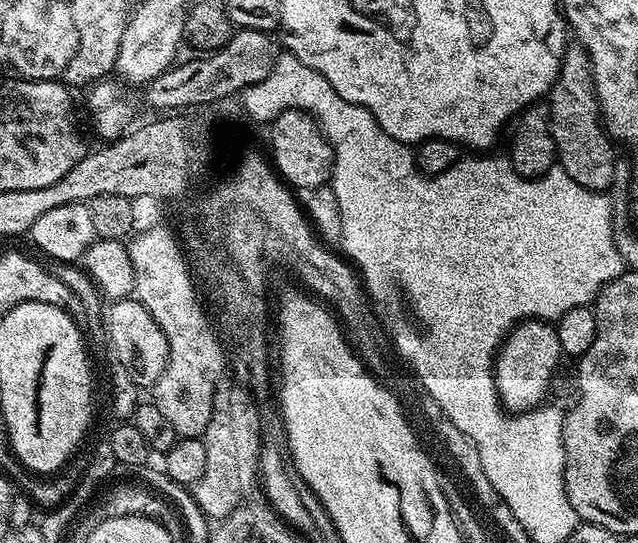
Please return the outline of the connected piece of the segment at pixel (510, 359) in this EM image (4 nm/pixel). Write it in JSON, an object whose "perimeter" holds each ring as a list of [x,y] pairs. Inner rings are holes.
{"perimeter":[[[521,320],[505,336],[500,351],[496,353],[494,375],[501,405],[513,414],[531,412],[532,409],[541,407],[560,360],[562,361],[562,353],[555,327],[546,320]]]}

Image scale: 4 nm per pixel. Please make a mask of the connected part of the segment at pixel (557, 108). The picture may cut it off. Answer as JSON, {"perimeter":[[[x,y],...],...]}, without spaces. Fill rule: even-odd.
{"perimeter":[[[579,42],[569,43],[565,47],[560,73],[556,81],[552,83],[551,100],[552,104],[547,105],[548,121],[552,127],[552,137],[556,143],[556,159],[559,167],[564,168],[566,174],[570,174],[570,178],[574,178],[574,182],[578,182],[578,186],[591,192],[607,193],[608,187],[616,180],[616,152],[612,149],[614,141],[606,131],[600,114],[600,103],[596,97],[596,83],[592,77],[592,63],[588,57],[588,52]]]}

